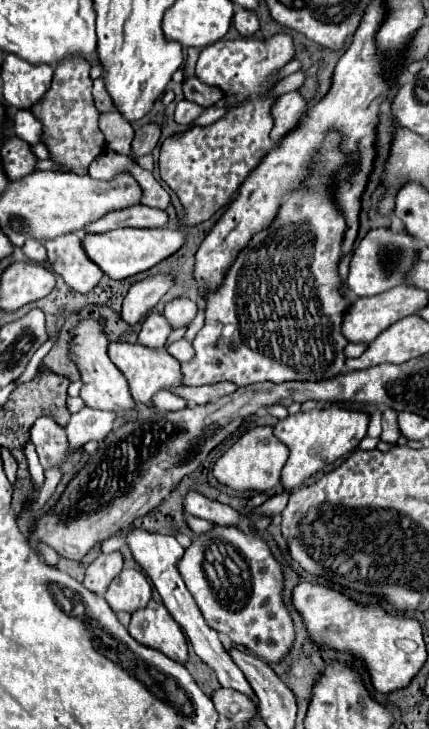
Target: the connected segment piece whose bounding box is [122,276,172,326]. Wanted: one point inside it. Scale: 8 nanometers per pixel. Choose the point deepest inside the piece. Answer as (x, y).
(143, 296)

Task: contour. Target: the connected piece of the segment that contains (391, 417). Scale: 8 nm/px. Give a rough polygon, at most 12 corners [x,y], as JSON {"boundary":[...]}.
{"boundary":[[390,410],[382,414],[382,436],[384,442],[398,442],[396,416],[398,412]]}

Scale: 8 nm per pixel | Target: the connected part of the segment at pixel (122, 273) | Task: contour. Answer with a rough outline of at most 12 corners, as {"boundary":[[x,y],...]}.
{"boundary":[[172,228],[86,234],[88,258],[112,280],[152,268],[184,244]]}

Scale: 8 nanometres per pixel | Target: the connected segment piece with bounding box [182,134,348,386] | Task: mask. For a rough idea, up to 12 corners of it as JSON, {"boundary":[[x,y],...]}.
{"boundary":[[328,134],[210,294],[186,386],[344,372]]}

